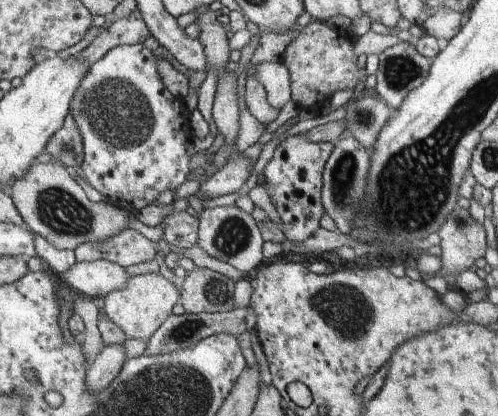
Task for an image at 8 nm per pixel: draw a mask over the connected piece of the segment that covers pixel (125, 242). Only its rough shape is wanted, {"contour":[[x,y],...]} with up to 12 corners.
{"contour":[[127,228],[79,245],[79,263],[103,259],[127,268],[155,259],[156,243]]}

